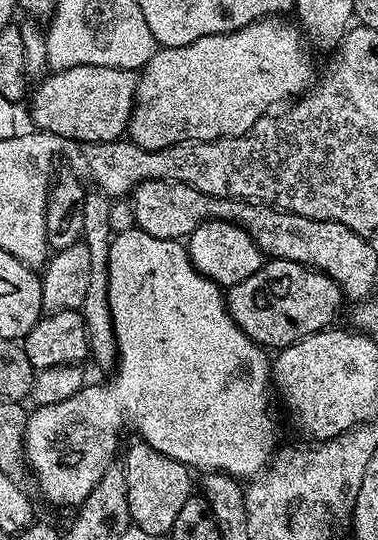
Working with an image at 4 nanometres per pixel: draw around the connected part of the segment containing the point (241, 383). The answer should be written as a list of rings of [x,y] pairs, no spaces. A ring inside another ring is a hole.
[[[117,233],[112,238],[110,253],[112,263],[110,266],[110,292],[112,304],[110,315],[114,323],[114,335],[116,336],[116,352],[118,354],[114,372],[111,374],[112,382],[109,385],[85,384],[78,395],[70,395],[70,399],[62,399],[62,403],[42,405],[33,408],[27,414],[24,422],[24,456],[30,473],[36,476],[40,489],[48,501],[56,505],[72,505],[78,507],[90,495],[94,483],[102,479],[106,467],[114,464],[112,457],[116,448],[120,445],[120,432],[129,425],[137,429],[139,436],[150,447],[162,451],[162,455],[170,455],[170,459],[181,461],[186,466],[200,469],[199,471],[219,471],[229,473],[237,479],[251,479],[267,466],[273,456],[276,445],[276,421],[268,414],[268,389],[270,390],[270,357],[267,352],[256,342],[250,340],[246,334],[234,323],[234,319],[228,314],[225,294],[221,286],[213,285],[211,279],[203,277],[192,265],[188,257],[188,250],[180,241],[167,241],[162,239],[164,245],[156,245],[154,235],[148,239],[148,257],[140,257],[136,251],[136,237],[128,237],[125,233]]]

